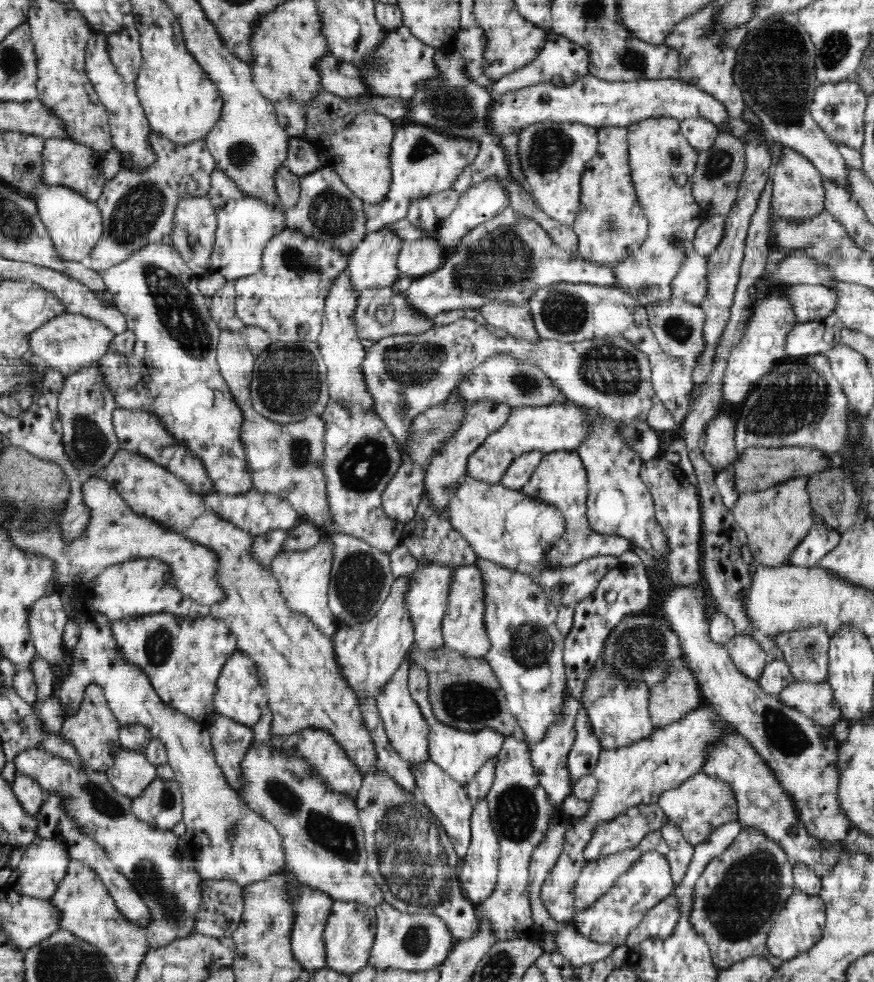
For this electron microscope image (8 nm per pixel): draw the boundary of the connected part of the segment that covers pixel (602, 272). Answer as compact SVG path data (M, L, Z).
M517 214L516 221L509 223L505 220L503 226L490 234L486 234L472 247L466 247L463 250L453 249L446 253L443 265L432 274L413 278L405 294L408 303L414 309L418 309L428 318L433 318L441 312L479 309L490 301L527 306L527 300L537 288L561 282L616 287L616 273L614 273L613 266L594 263L591 260L583 259L578 253L560 248L540 224Z

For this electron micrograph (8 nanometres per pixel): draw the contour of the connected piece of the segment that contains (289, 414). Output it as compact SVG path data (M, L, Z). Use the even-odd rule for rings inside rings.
M307 340L296 343L273 341L264 352L255 357L251 380L251 400L256 412L276 423L300 422L306 420L308 416L321 416L324 413L330 401L330 393L316 349L317 345Z

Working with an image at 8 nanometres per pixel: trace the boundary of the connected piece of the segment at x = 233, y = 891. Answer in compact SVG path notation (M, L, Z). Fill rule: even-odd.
M203 879L202 905L197 913L195 933L216 939L232 937L244 911L243 886L233 879Z

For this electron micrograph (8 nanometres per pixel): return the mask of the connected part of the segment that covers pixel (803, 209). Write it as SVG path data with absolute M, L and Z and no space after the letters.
M784 146L782 156L783 158L773 167L771 174L773 189L769 217L790 222L811 222L814 216L820 215L825 210L823 177L805 156L793 148Z

